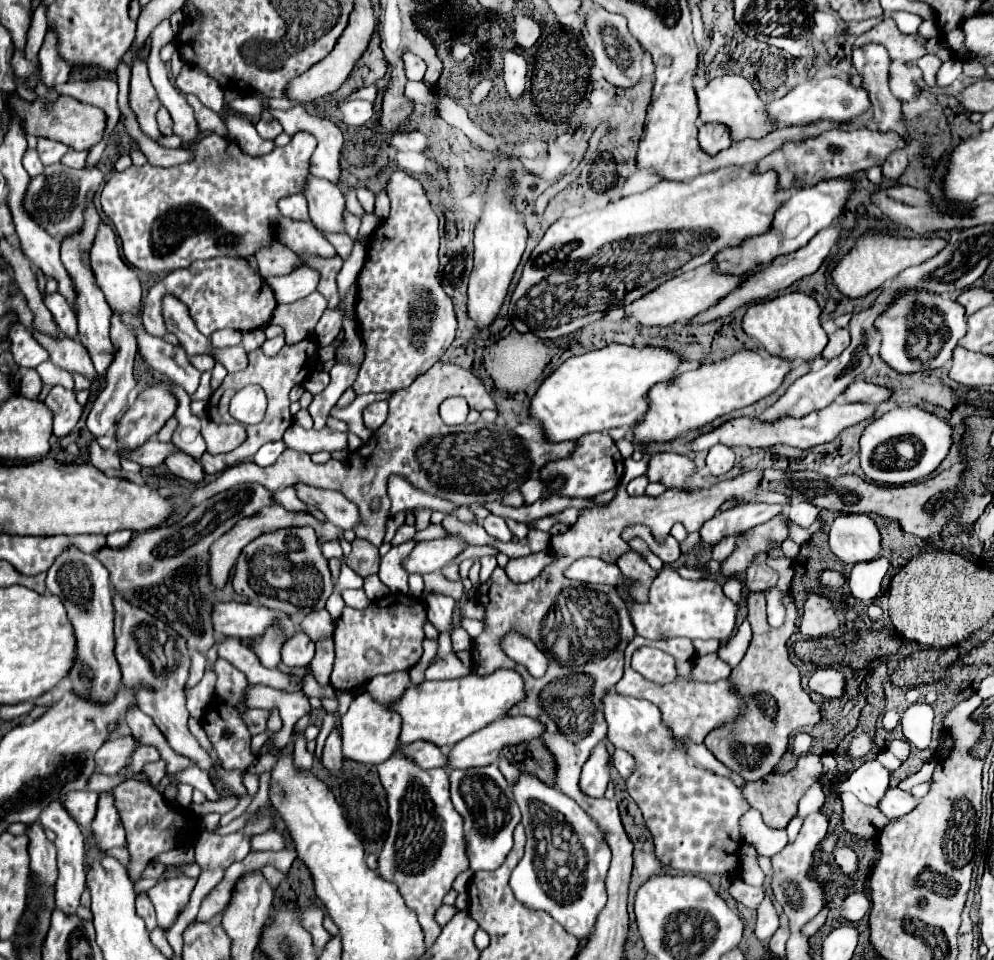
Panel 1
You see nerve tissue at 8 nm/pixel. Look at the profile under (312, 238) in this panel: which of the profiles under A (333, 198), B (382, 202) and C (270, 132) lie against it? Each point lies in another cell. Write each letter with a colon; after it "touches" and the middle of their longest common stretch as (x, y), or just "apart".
A: touches (316, 226)
B: apart
C: apart

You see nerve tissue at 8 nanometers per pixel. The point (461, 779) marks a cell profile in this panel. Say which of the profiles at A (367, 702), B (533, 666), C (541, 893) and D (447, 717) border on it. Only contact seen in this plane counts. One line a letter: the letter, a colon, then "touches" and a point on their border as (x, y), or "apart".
A: apart
B: apart
C: touches (517, 804)
D: apart

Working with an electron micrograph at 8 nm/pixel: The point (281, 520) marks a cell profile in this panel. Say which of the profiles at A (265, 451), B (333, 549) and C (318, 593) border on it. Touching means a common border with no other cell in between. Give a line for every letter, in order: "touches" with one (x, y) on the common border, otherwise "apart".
A: apart
B: touches (331, 540)
C: touches (275, 531)

